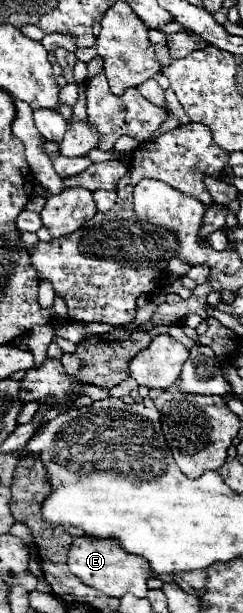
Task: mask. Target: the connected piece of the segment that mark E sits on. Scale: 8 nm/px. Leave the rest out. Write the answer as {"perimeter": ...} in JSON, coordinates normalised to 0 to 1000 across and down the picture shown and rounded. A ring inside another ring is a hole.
{"perimeter":[[[313,876],[280,899],[280,928],[362,958],[403,961],[444,974],[510,974],[543,967],[560,974],[601,974],[601,948],[617,941],[617,922],[584,909],[543,909],[477,889],[477,883],[362,883],[354,876]]]}

